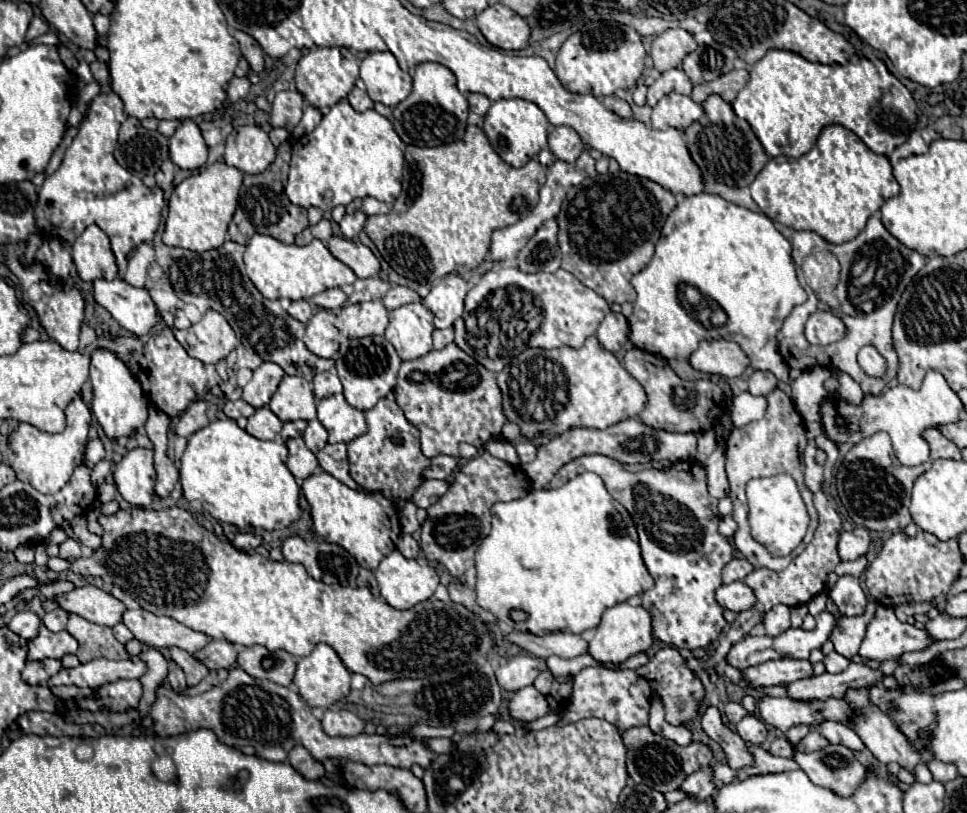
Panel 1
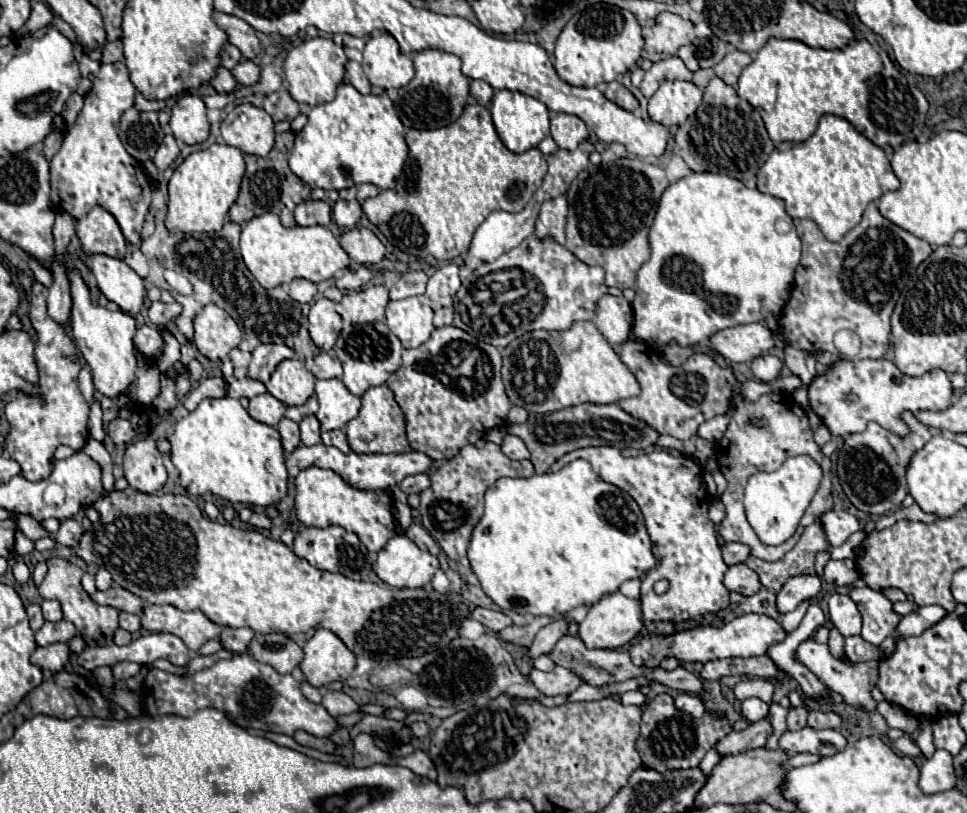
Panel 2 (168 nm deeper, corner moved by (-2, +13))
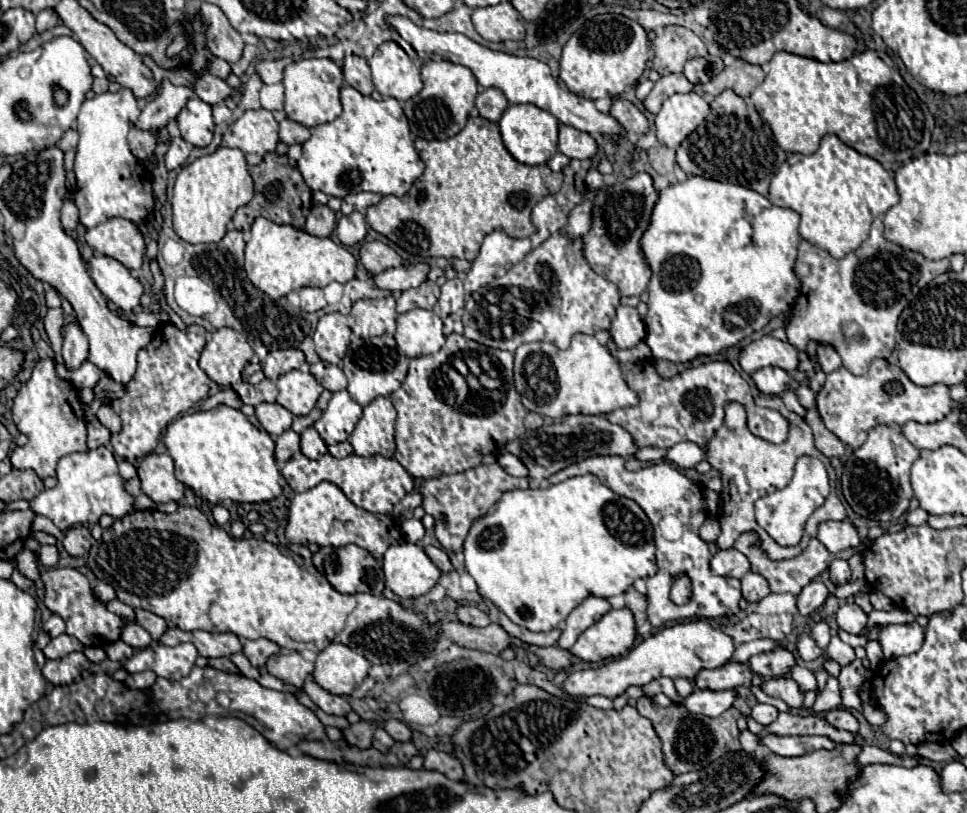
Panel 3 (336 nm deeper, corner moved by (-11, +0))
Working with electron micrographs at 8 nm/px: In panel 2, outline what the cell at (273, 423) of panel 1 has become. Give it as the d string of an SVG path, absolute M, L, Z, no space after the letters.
M263 393L249 401L247 411L251 413L251 417L255 417L255 421L275 427L279 419L285 415L285 405L279 399L275 399L271 393Z

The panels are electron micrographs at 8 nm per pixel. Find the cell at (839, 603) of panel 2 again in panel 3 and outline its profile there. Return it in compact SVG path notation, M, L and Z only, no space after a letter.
M842 604L836 612L836 620L842 630L850 634L860 634L860 630L868 622L868 614L864 614L864 610L860 610L860 606L856 604Z

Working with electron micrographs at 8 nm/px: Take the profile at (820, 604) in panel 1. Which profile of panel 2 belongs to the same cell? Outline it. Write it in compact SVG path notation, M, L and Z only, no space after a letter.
M797 575L791 577L783 589L777 593L777 609L781 615L793 611L803 599L817 597L822 589L822 582L817 575Z

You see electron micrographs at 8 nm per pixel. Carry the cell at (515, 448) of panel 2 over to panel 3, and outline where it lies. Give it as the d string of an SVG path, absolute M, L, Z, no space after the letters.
M500 454L498 456L498 464L510 474L510 476L516 476L516 478L520 478L520 476L526 476L528 474L528 468L514 456L514 454Z

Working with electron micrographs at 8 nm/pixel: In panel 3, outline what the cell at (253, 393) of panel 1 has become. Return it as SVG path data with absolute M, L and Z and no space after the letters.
M288 348L288 350L276 350L270 352L264 360L264 374L270 380L278 380L278 376L290 372L290 370L300 370L304 366L304 352L298 348Z

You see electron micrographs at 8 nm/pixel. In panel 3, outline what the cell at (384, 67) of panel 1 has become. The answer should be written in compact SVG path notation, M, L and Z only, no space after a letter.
M396 42L380 44L370 60L370 68L374 86L382 96L404 102L422 90L420 70Z

